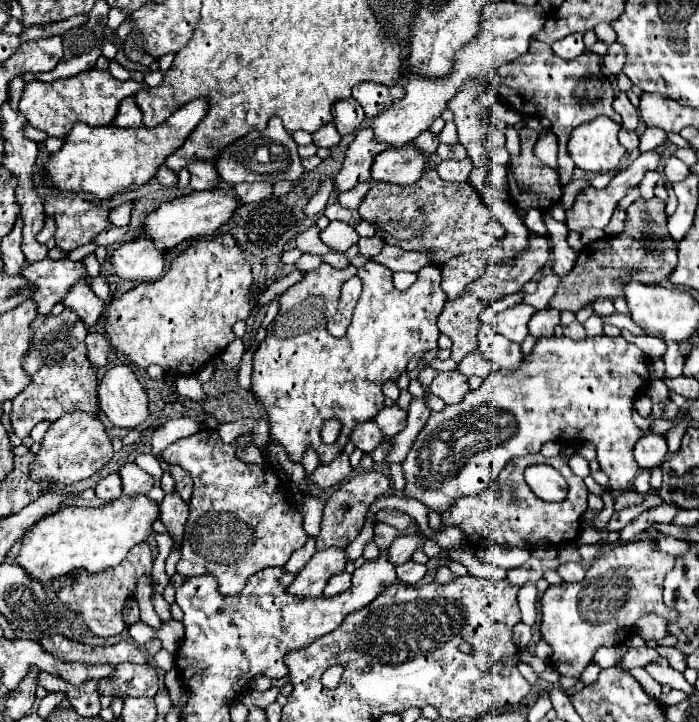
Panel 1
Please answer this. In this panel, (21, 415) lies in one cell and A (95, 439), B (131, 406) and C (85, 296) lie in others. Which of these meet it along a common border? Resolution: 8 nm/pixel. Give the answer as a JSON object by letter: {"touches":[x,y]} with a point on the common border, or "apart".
{"A":{"touches":[73,412]},"B":{"touches":[98,399]},"C":{"touches":[78,317]}}

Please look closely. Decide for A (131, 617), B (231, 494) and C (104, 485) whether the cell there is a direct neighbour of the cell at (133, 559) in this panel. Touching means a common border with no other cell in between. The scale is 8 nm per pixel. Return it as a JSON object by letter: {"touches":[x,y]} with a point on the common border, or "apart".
{"A":{"touches":[122,613]},"B":"apart","C":"apart"}

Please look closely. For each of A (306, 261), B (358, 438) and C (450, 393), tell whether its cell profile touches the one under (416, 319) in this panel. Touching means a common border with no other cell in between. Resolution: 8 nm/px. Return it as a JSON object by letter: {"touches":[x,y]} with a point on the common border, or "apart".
{"A":{"touches":[312,269]},"B":{"touches":[359,424]},"C":"apart"}

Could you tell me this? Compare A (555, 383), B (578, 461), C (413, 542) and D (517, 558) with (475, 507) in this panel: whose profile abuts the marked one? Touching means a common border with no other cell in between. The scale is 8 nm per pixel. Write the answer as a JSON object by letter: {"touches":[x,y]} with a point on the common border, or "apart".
{"A":{"touches":[488,485]},"B":{"touches":[573,470]},"C":"apart","D":{"touches":[512,547]}}

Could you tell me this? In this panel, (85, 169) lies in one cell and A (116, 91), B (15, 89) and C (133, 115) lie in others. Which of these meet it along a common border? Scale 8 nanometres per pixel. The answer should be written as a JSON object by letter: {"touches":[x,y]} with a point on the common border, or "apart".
{"A":{"touches":[85,125]},"B":"apart","C":{"touches":[124,127]}}

